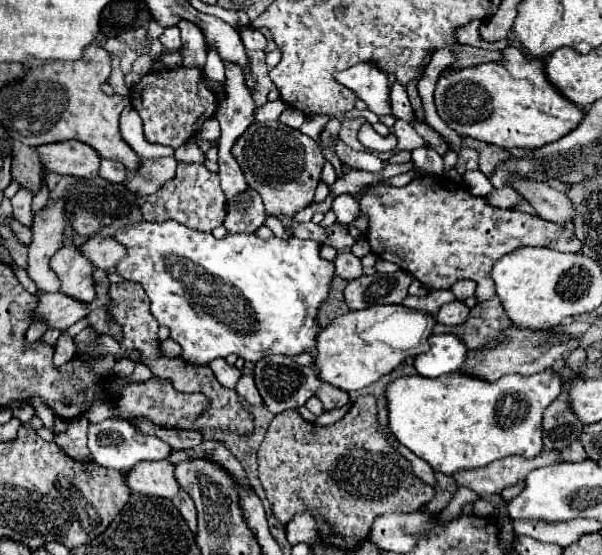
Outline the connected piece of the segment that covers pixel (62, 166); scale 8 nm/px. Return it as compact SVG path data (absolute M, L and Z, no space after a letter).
M62 141L38 147L42 165L48 173L96 179L100 171L100 155L82 141Z

